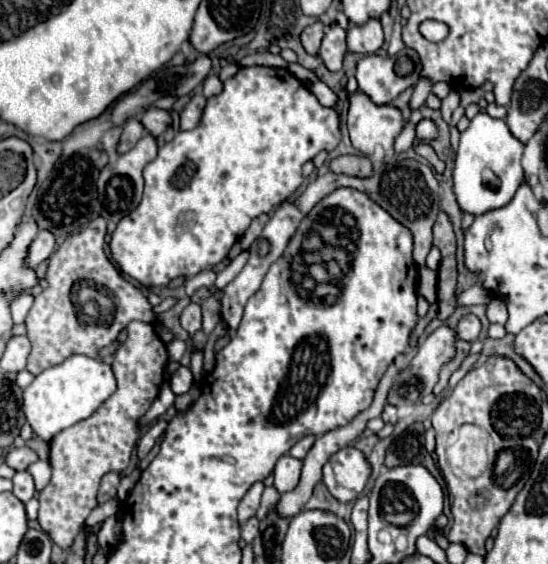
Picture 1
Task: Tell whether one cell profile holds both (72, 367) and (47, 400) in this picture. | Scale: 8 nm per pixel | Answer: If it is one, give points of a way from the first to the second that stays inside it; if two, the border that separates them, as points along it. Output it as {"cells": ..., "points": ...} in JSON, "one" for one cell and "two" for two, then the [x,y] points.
{"cells":"one","points":[[63,399]]}

